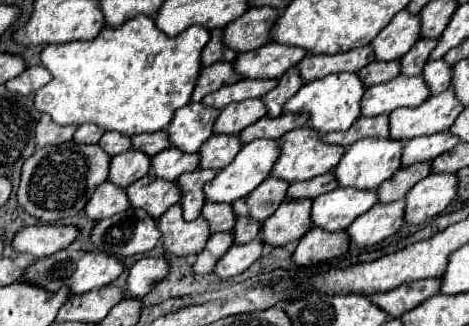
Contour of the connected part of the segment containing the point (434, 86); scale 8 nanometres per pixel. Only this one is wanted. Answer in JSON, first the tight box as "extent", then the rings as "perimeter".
{"extent":[421,60,451,96],"perimeter":[[[443,60],[425,64],[421,78],[425,80],[431,96],[437,96],[449,88],[449,74],[451,74],[451,66],[445,66]]]}

